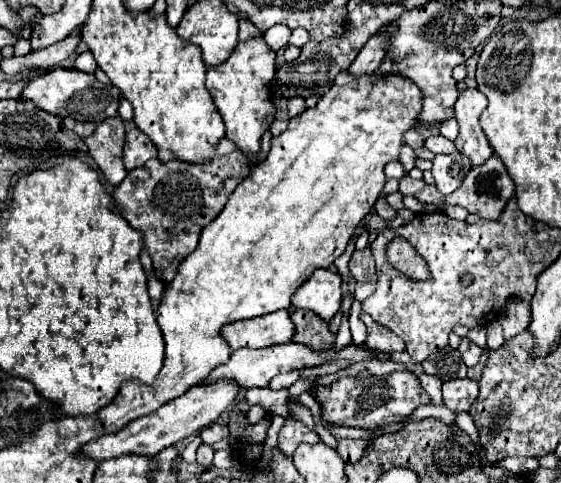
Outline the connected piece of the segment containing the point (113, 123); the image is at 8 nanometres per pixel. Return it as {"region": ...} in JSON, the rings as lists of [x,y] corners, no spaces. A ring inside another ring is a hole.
{"region":[[[120,116],[102,120],[96,124],[96,130],[92,136],[86,136],[84,142],[96,160],[98,168],[106,174],[110,184],[120,184],[128,170],[122,164],[122,150],[124,150],[124,122]]]}

